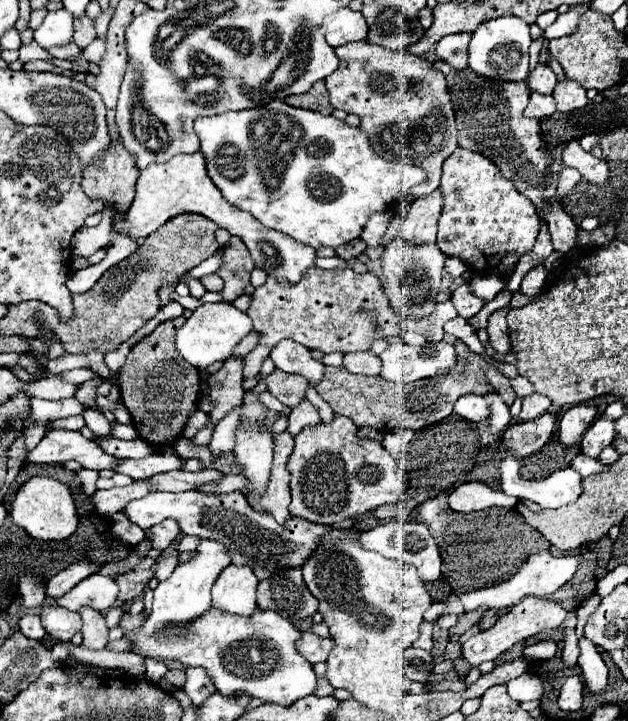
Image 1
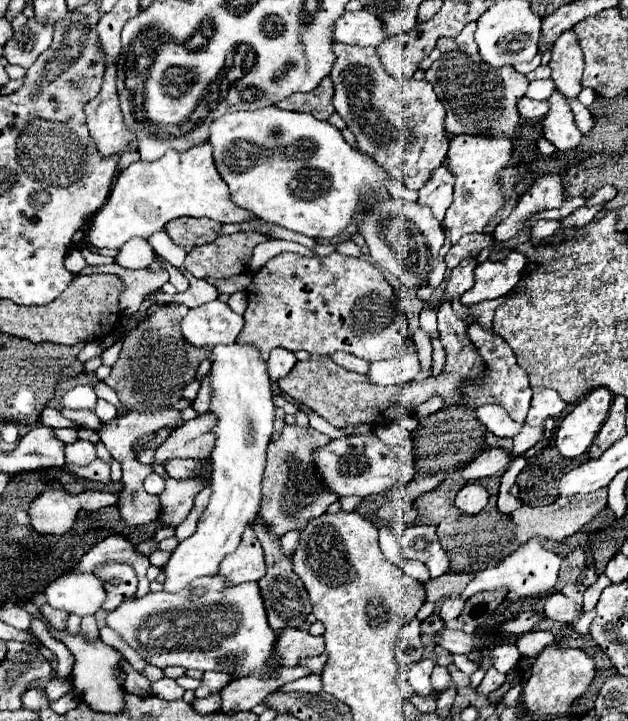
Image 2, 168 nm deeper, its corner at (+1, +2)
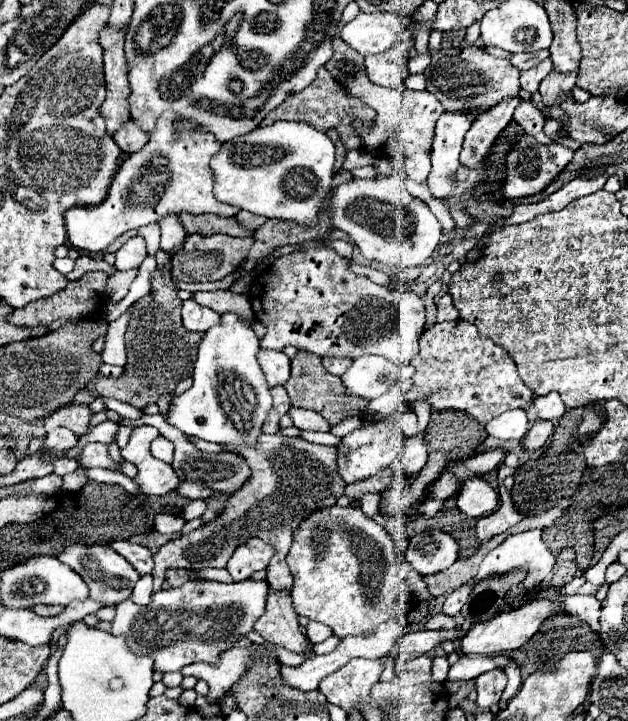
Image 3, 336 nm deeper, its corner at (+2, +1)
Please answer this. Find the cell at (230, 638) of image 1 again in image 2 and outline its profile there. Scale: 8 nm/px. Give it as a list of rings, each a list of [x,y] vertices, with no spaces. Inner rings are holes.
[[[216,575],[212,579],[196,579],[196,587],[198,585],[206,587],[206,593],[192,603],[188,603],[184,595],[168,595],[164,591],[148,593],[142,599],[136,599],[136,597],[126,599],[118,609],[108,613],[106,625],[114,629],[132,649],[136,649],[136,653],[144,661],[160,669],[170,665],[180,665],[184,669],[218,671],[234,677],[250,677],[250,675],[258,675],[262,679],[276,677],[276,671],[282,667],[278,663],[282,657],[276,651],[278,633],[268,623],[258,583],[224,587],[224,583],[220,583],[220,577]]]

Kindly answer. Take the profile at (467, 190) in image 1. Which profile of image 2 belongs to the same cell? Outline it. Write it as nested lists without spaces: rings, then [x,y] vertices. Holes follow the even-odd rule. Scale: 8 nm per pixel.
[[[460,135],[450,141],[446,155],[448,171],[454,175],[454,203],[448,207],[444,227],[450,233],[452,245],[468,233],[484,233],[490,219],[504,207],[506,199],[500,185],[500,171],[512,157],[512,143],[508,139],[484,139]]]

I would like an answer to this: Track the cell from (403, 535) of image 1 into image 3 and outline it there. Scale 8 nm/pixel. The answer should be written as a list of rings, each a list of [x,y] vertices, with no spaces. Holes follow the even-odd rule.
[[[425,530],[409,540],[407,560],[421,574],[437,574],[447,570],[459,554],[459,544],[443,530]]]

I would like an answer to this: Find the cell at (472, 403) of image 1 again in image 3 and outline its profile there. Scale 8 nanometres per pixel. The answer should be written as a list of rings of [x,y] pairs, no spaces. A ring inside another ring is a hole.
[[[511,410],[487,424],[487,432],[499,440],[521,440],[529,430],[529,420],[525,410]]]

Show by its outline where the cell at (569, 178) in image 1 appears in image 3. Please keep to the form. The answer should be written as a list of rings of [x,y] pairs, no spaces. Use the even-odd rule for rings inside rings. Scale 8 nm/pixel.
[[[523,100],[523,102],[517,106],[513,118],[515,118],[515,122],[519,122],[519,124],[523,126],[523,130],[525,130],[527,134],[535,136],[537,140],[541,140],[541,142],[545,142],[545,144],[551,144],[551,142],[553,142],[553,140],[551,140],[549,136],[545,136],[545,132],[543,132],[543,124],[545,124],[543,112],[541,112],[539,108],[535,108],[529,100]]]

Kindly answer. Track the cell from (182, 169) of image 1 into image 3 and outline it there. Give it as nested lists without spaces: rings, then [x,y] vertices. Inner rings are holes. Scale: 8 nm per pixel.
[[[167,110],[157,118],[157,126],[151,132],[149,142],[139,150],[133,152],[117,170],[115,178],[111,180],[107,198],[99,206],[73,206],[65,214],[65,228],[67,228],[67,240],[77,250],[87,252],[101,252],[105,246],[109,246],[117,236],[125,234],[127,230],[141,228],[145,224],[157,222],[159,218],[167,214],[219,214],[219,216],[237,216],[237,208],[231,204],[223,204],[213,196],[213,172],[211,172],[211,158],[219,152],[221,144],[215,140],[215,136],[207,130],[201,130],[199,124],[193,120],[181,118],[175,112]]]

